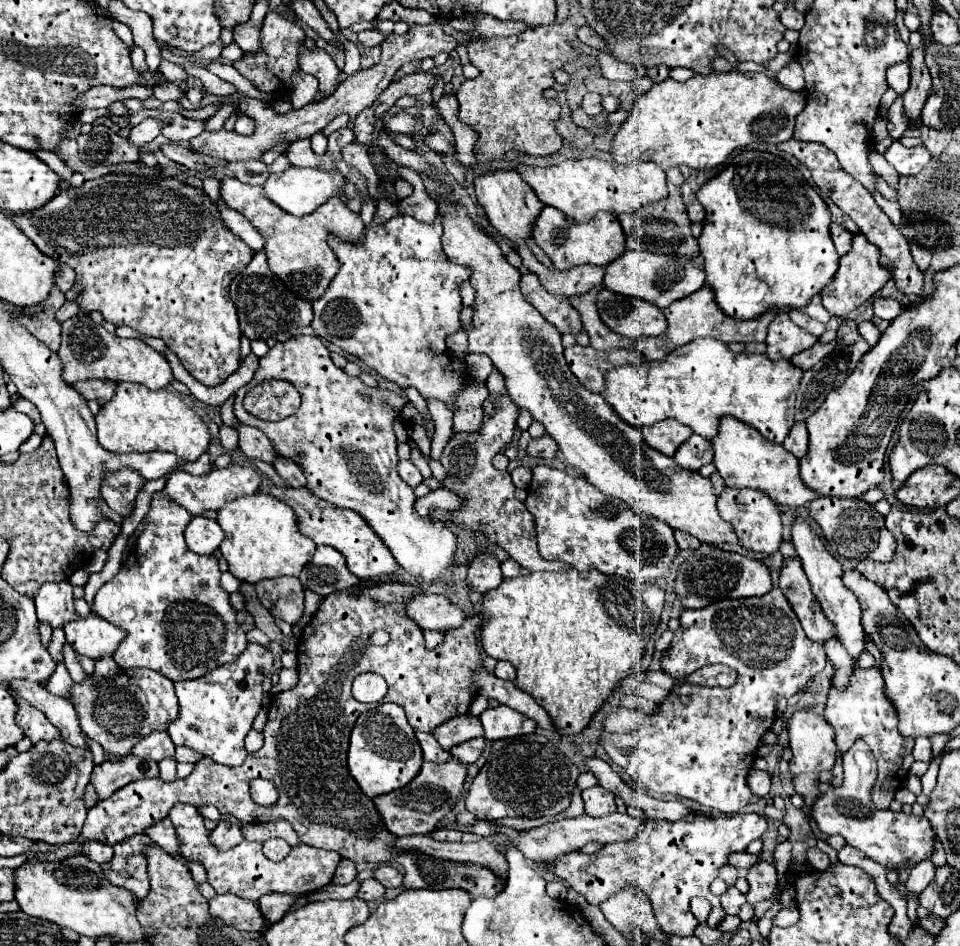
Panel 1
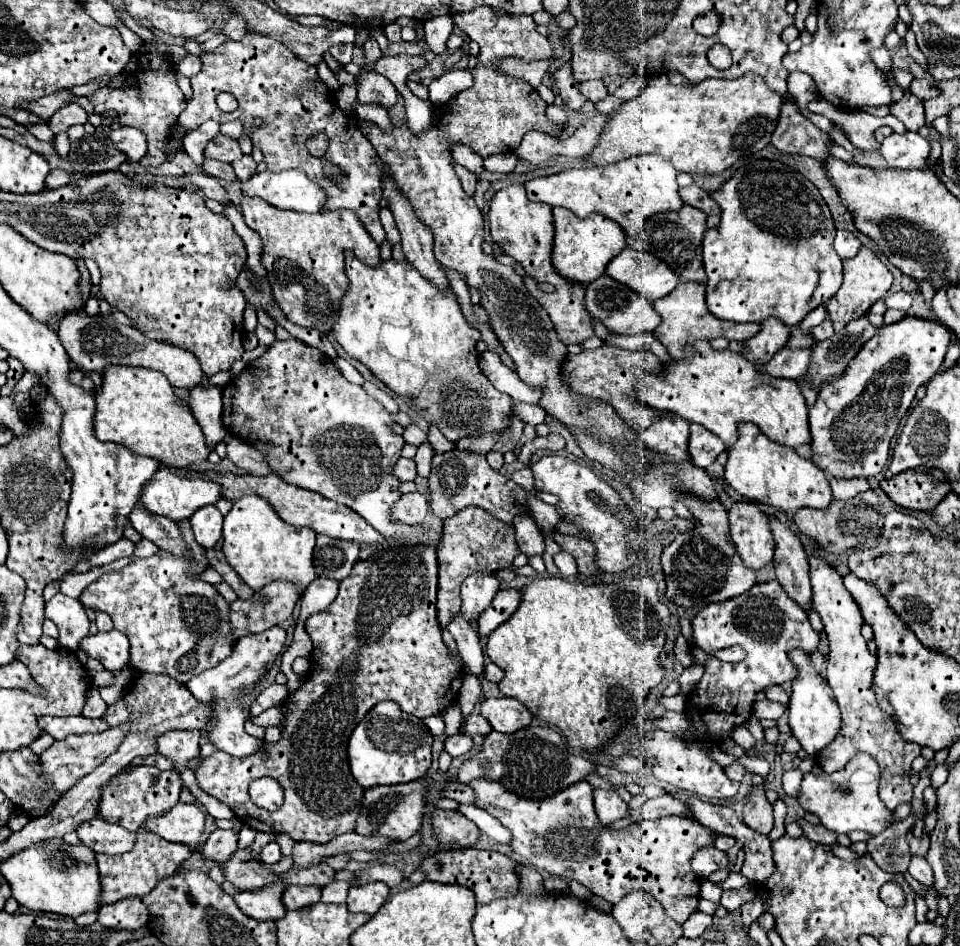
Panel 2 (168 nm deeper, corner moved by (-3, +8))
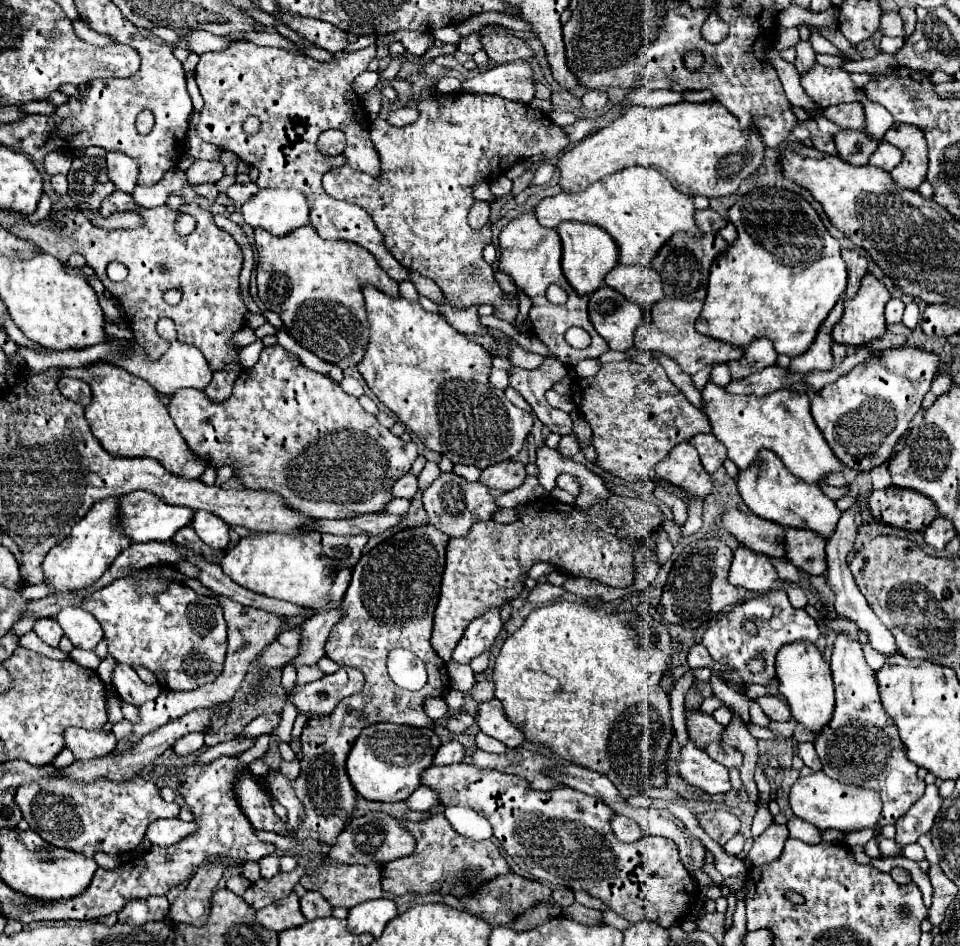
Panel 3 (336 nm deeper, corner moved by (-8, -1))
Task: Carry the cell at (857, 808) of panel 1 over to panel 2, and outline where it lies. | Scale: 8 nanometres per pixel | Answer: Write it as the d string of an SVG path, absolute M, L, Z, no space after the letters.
M857 753L845 769L837 771L837 773L805 773L801 787L799 787L799 795L797 795L797 803L809 811L815 813L823 827L837 831L837 833L851 833L853 829L861 829L867 831L871 835L879 835L881 831L885 831L891 823L891 811L887 807L883 807L879 795L877 795L877 785L879 785L879 767L875 763L875 759L871 755L865 753Z

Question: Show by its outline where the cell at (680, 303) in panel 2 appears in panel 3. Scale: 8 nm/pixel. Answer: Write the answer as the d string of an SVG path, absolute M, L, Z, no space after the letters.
M676 298L660 300L658 304L654 304L648 310L652 322L648 322L636 330L634 348L640 352L662 352L662 354L674 358L680 364L680 368L690 376L696 374L706 364L720 364L720 362L730 362L730 360L740 358L744 354L742 348L736 348L728 342L722 342L722 340L716 340L710 336L700 336L700 332L696 332L694 324L696 324L696 318L698 318L702 306L704 306L704 302L700 302L700 300L676 300Z

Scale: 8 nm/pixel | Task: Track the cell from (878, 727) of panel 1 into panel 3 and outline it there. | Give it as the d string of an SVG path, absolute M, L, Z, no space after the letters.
M838 632L830 668L836 688L834 720L814 740L816 752L824 766L822 770L834 780L876 790L884 802L880 826L896 824L896 820L902 818L924 794L926 784L916 776L918 766L906 758L906 748L896 732L896 726L880 704L874 670L864 660L862 644L856 638L848 638L846 632Z

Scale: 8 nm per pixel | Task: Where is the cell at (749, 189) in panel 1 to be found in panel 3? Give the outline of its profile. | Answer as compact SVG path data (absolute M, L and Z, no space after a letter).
M762 186L750 190L728 210L728 218L736 226L738 238L710 268L708 296L696 330L740 348L748 348L752 340L766 336L774 342L778 354L800 356L812 344L832 306L846 294L848 276L844 260L840 258L838 240L830 236L812 204L786 188Z

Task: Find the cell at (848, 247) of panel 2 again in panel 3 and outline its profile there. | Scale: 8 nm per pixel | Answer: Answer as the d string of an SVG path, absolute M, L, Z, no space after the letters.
M842 250L842 260L846 262L846 268L848 268L846 296L854 296L854 292L860 288L862 276L868 272L868 262L862 254L858 254L854 250Z

